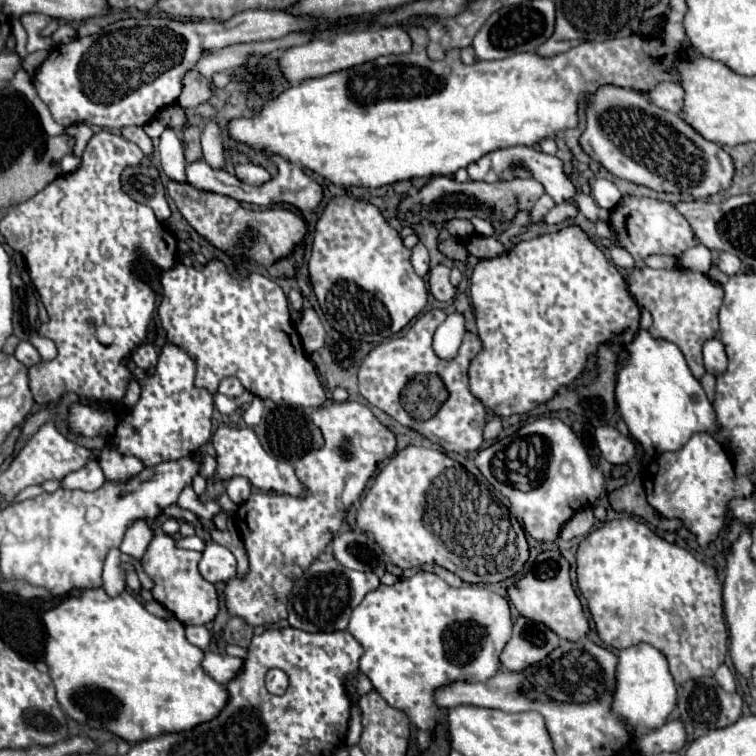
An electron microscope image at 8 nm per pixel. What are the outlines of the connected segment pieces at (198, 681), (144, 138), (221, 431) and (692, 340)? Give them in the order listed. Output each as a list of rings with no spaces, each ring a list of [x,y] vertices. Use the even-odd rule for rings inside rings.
[[[102,586],[86,588],[80,596],[68,596],[54,608],[44,610],[42,622],[48,634],[44,662],[56,688],[56,700],[62,712],[82,726],[110,732],[126,742],[140,742],[208,722],[228,700],[224,686],[214,682],[200,668],[204,652],[186,640],[184,626],[176,618],[162,620],[152,616],[142,602],[128,592],[112,598]]]
[[[128,126],[128,128],[122,128],[122,136],[130,142],[134,142],[136,146],[140,146],[140,150],[144,152],[144,156],[152,156],[154,154],[154,146],[152,146],[152,140],[148,138],[148,134],[144,132],[142,126]]]
[[[220,426],[212,436],[212,444],[214,444],[216,454],[218,454],[218,470],[216,472],[222,480],[232,478],[232,476],[246,476],[250,480],[250,484],[260,488],[260,490],[274,490],[278,494],[288,494],[294,498],[306,498],[308,490],[298,480],[293,463],[290,460],[278,460],[272,454],[268,454],[260,446],[254,430]]]
[[[636,266],[626,276],[626,284],[630,296],[638,302],[638,306],[652,314],[652,326],[650,326],[652,336],[674,342],[684,354],[692,374],[700,378],[704,374],[702,344],[708,338],[716,336],[718,332],[718,310],[724,298],[722,286],[710,280],[702,272],[694,272],[680,266],[672,270],[668,268],[654,270],[648,266]]]

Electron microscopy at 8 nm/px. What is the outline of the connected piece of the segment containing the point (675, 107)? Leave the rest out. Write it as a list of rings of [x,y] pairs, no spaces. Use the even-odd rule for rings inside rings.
[[[662,82],[654,90],[650,90],[648,94],[650,94],[650,100],[658,108],[674,112],[674,114],[682,114],[682,108],[684,108],[684,90],[682,90],[682,86],[674,84],[674,82]]]

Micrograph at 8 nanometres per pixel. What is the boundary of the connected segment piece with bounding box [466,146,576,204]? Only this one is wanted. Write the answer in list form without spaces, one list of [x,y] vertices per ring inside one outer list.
[[[514,146],[514,148],[504,148],[504,150],[494,150],[492,154],[486,154],[484,158],[472,162],[468,168],[468,174],[472,180],[482,180],[482,182],[502,182],[502,180],[516,180],[516,178],[534,178],[538,180],[546,192],[554,198],[556,204],[564,204],[574,200],[576,188],[572,184],[572,180],[568,178],[564,164],[558,156],[550,156],[544,154],[538,148],[530,148],[530,146]]]

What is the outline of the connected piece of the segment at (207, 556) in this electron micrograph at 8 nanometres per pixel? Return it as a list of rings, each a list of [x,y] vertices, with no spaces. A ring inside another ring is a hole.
[[[208,540],[198,568],[208,582],[226,582],[236,576],[236,558],[228,548]]]

